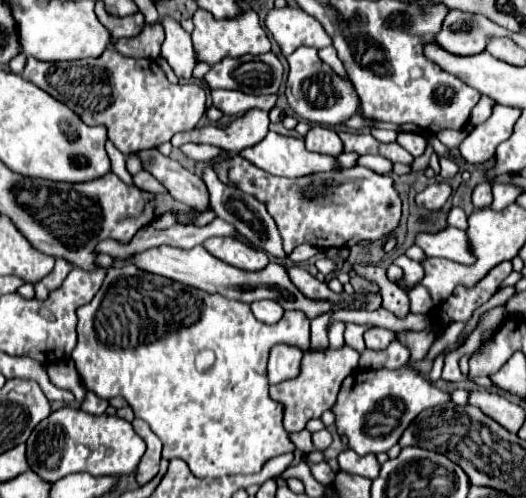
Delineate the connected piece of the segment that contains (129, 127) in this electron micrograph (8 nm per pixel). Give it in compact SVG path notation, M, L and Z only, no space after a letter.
M114 47L92 59L44 63L28 57L22 73L28 81L66 103L86 125L106 125L108 139L124 153L154 149L180 131L196 127L206 113L206 93L200 85L174 85L154 59L134 59L118 53Z

